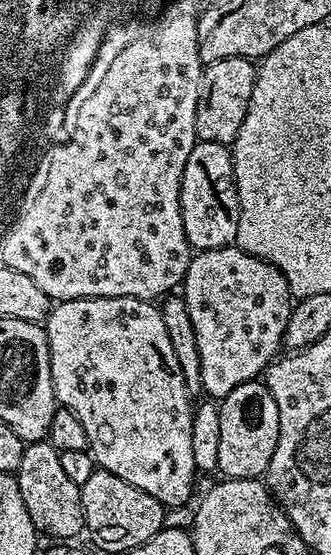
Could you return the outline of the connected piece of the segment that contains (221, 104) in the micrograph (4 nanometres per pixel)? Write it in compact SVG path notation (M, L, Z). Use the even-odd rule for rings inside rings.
M249 57L217 59L204 64L197 95L197 119L195 135L199 141L230 146L247 114L249 99L253 95L253 83L257 65Z

